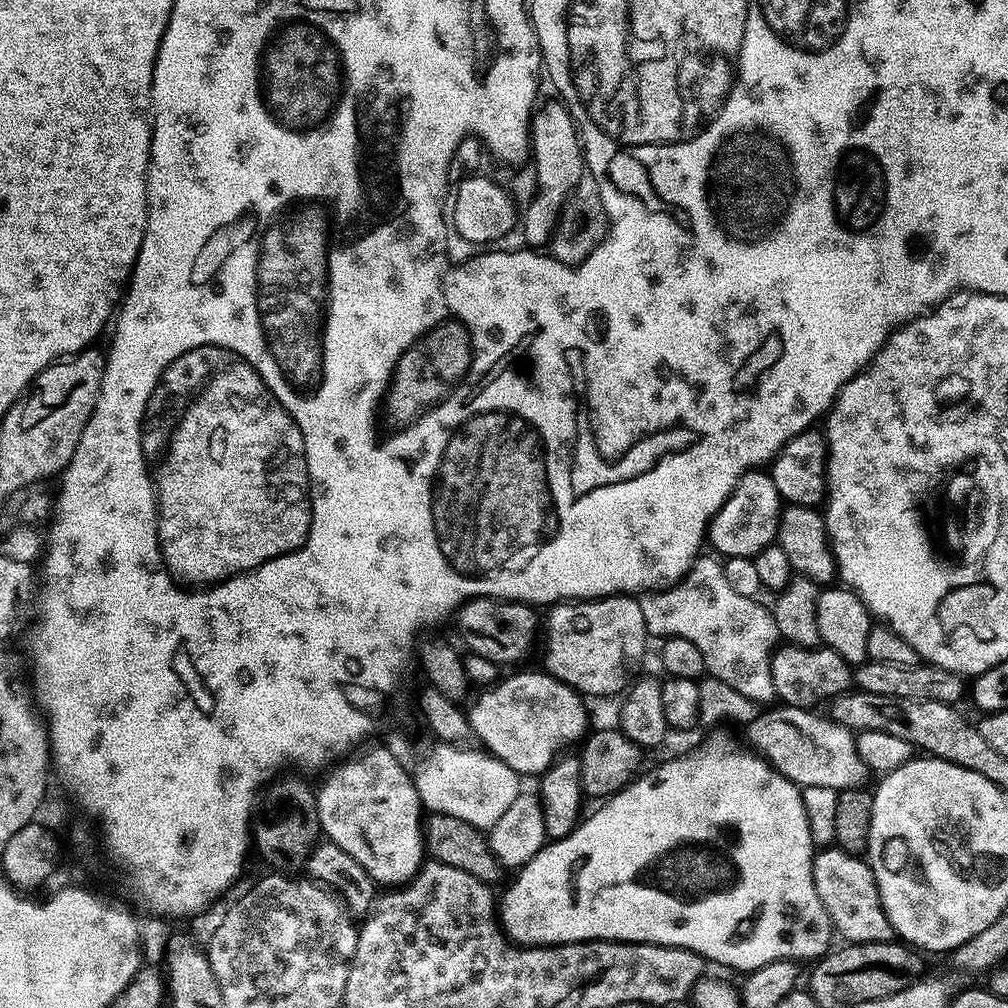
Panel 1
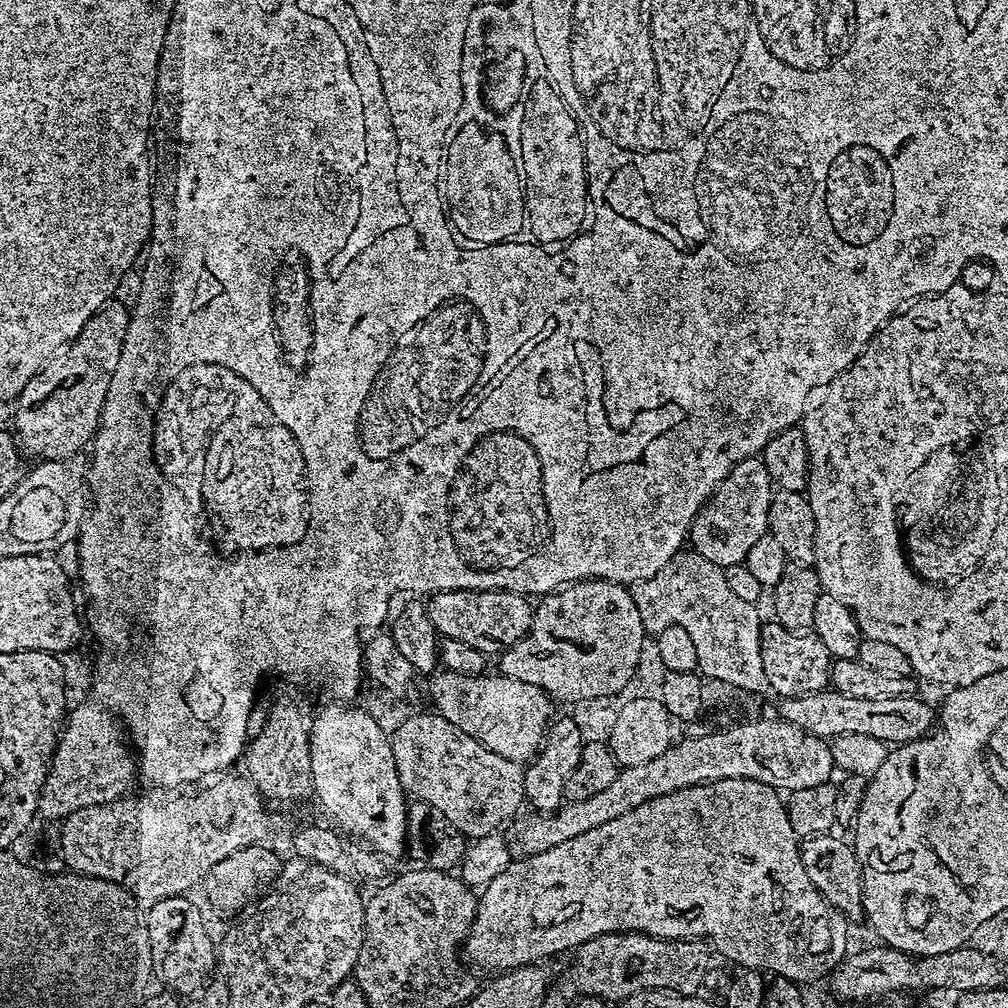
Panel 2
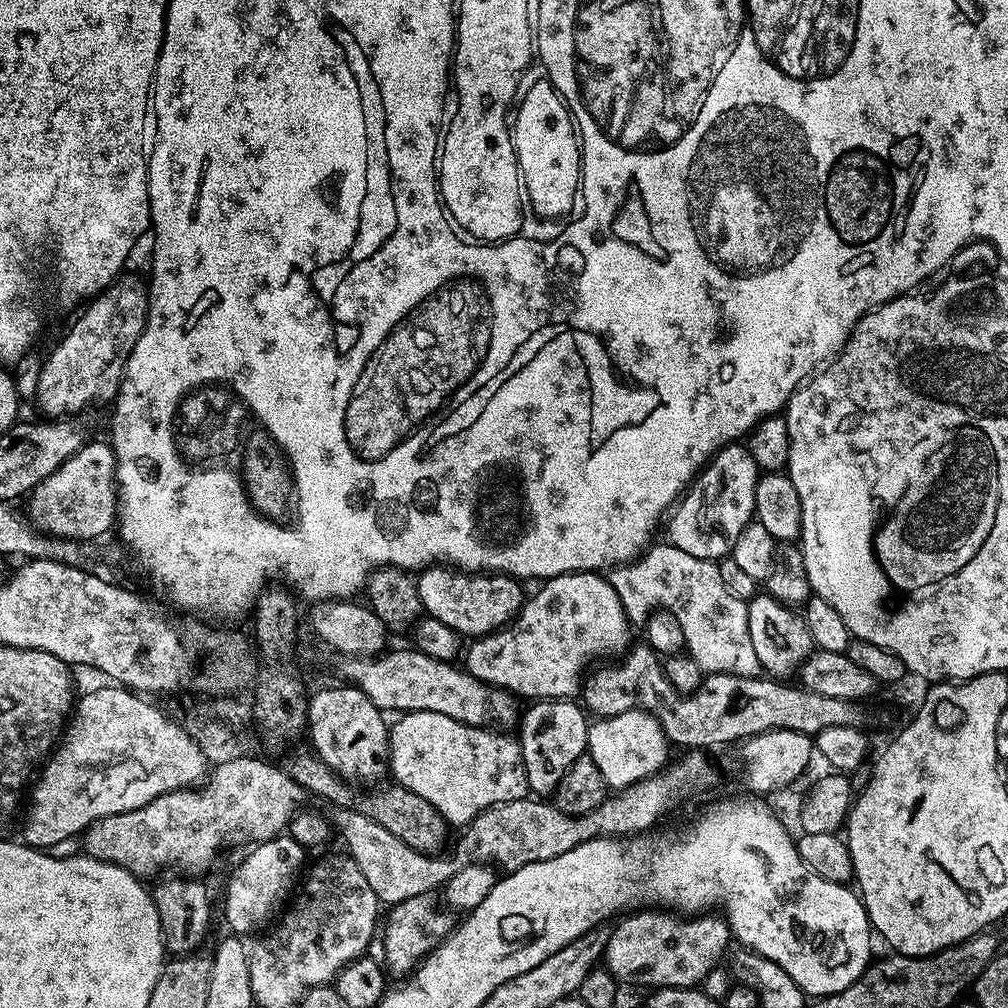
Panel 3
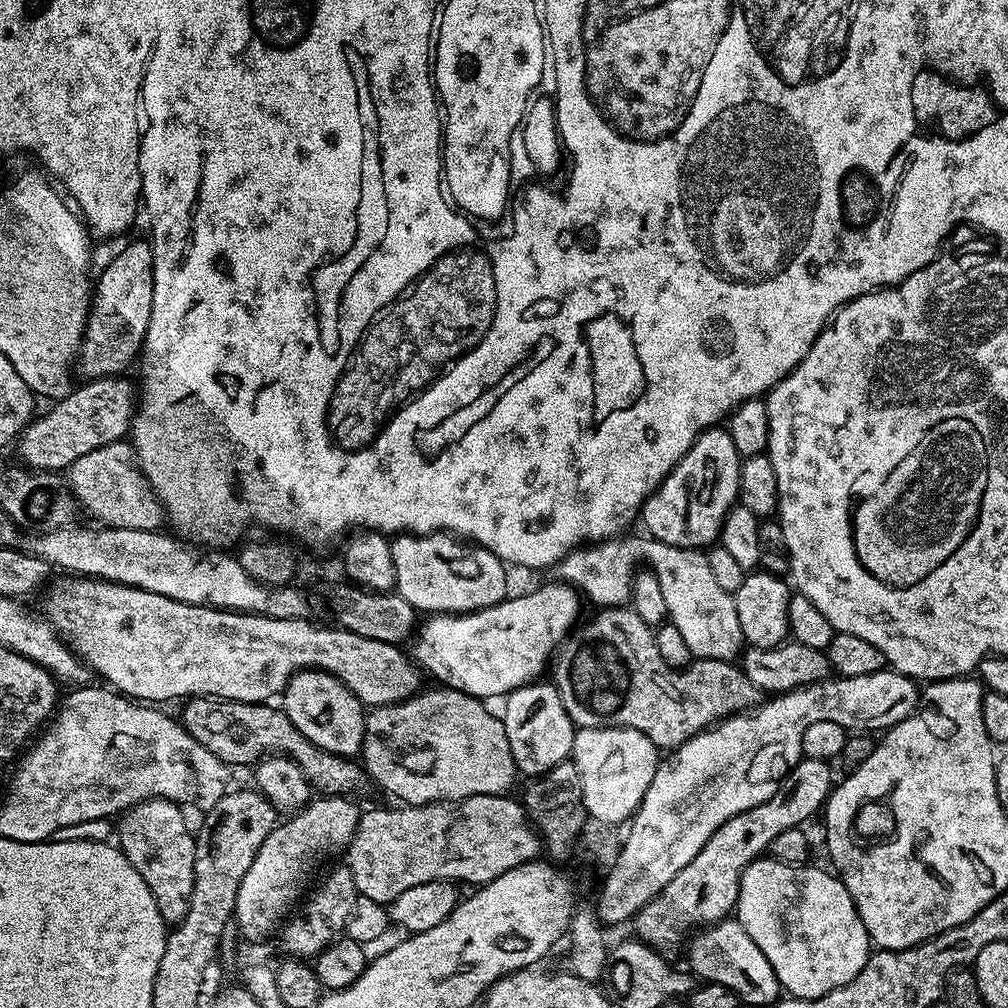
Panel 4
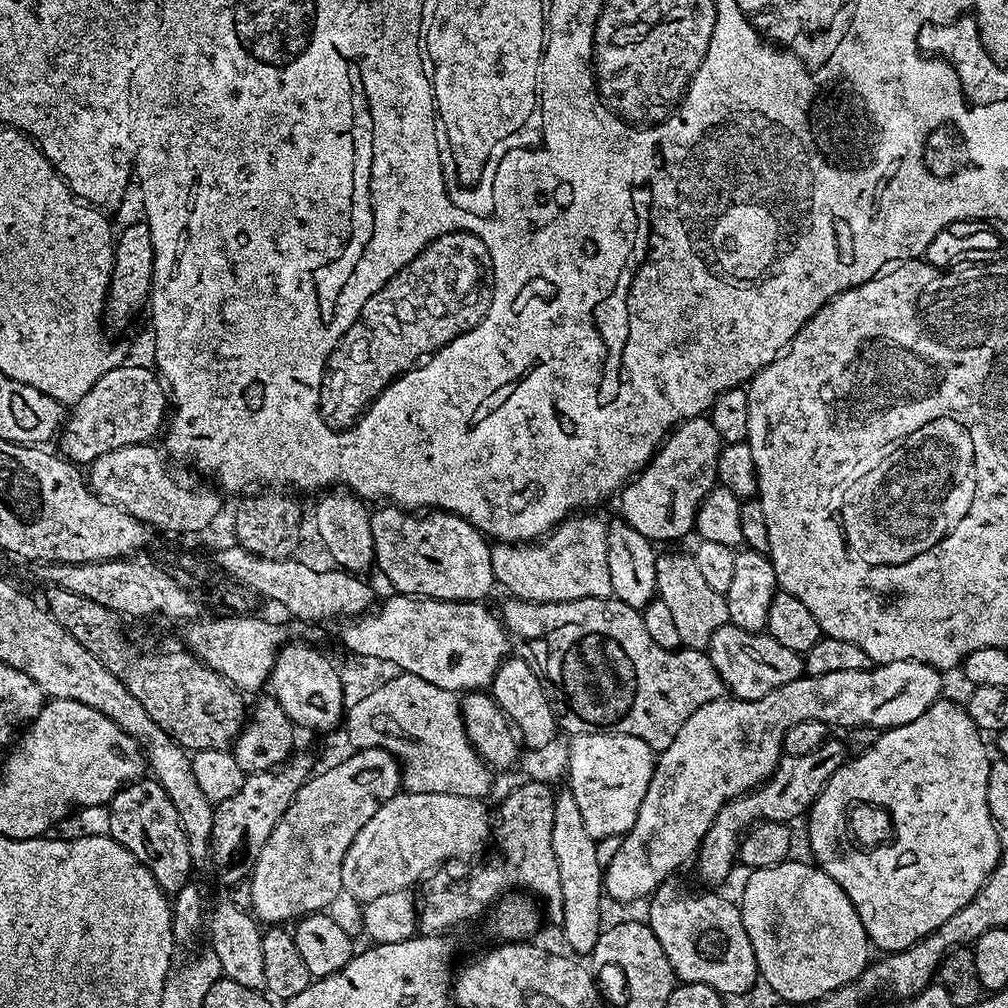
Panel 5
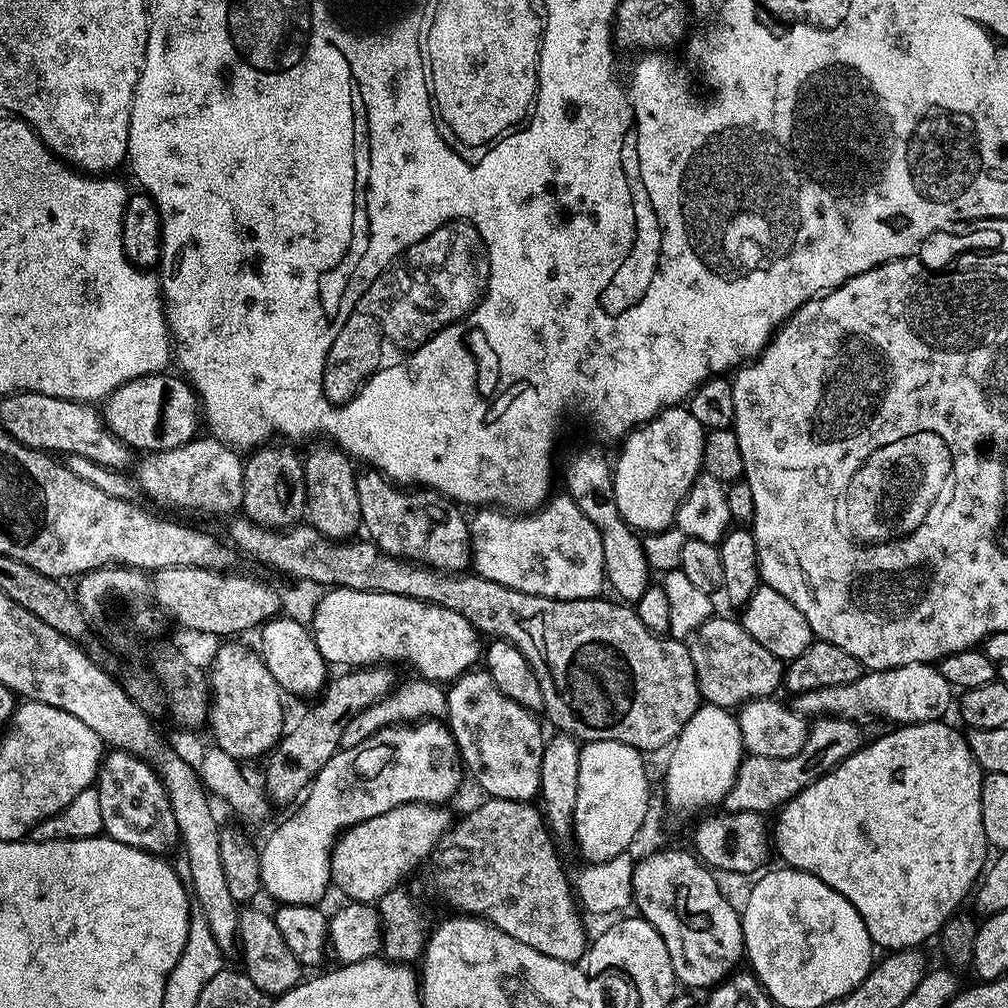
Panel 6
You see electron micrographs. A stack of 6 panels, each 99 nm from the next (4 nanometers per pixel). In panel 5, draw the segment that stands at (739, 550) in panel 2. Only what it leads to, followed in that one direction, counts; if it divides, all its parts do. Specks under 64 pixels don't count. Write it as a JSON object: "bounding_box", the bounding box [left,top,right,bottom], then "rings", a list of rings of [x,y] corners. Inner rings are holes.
{"bounding_box":[619,415,722,542],"rings":[[[707,415],[696,416],[693,420],[685,420],[669,433],[667,440],[660,446],[651,463],[635,478],[628,481],[619,493],[619,515],[638,534],[642,534],[647,540],[659,542],[659,540],[680,540],[689,531],[696,527],[696,515],[700,510],[700,504],[717,487],[720,449],[722,441],[718,430],[714,430],[711,419]]]}

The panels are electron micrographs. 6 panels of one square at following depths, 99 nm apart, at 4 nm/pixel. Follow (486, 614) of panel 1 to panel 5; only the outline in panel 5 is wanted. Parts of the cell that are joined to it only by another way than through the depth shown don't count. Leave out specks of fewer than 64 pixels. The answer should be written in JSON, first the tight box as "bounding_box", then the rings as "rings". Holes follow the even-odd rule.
{"bounding_box":[370,506,497,602],"rings":[[[380,506],[371,513],[370,530],[373,531],[375,567],[384,571],[384,576],[402,596],[426,600],[454,600],[457,602],[484,602],[497,587],[492,565],[492,548],[484,533],[479,532],[469,520],[455,516],[453,512],[429,511],[428,516],[407,516],[400,506]]]}

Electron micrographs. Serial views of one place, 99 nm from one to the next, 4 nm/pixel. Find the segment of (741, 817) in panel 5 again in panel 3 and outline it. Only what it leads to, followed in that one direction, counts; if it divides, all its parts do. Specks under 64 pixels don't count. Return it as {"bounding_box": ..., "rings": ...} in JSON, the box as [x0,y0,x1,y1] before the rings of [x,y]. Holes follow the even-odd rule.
{"bounding_box":[602,910,730,989],"rings":[[[636,910],[625,915],[620,925],[615,925],[610,934],[609,944],[602,957],[606,971],[612,979],[624,984],[649,984],[649,989],[695,988],[703,985],[712,969],[721,963],[720,958],[730,944],[730,929],[723,915],[677,914],[672,910]]]}

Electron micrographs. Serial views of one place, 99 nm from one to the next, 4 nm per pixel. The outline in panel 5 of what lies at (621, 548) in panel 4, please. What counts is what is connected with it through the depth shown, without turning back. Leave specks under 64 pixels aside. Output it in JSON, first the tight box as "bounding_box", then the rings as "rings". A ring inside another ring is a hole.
{"bounding_box":[492,514,729,649],"rings":[[[573,514],[557,525],[543,539],[527,546],[513,546],[503,542],[492,548],[492,565],[497,585],[508,591],[509,597],[533,602],[555,602],[578,598],[608,598],[612,596],[610,566],[608,565],[608,529],[596,514]],[[668,552],[656,557],[656,579],[658,598],[670,606],[670,615],[678,625],[681,645],[689,648],[707,649],[712,635],[729,623],[728,607],[724,601],[725,593],[712,589],[705,581],[695,555],[683,556],[680,552]]]}

